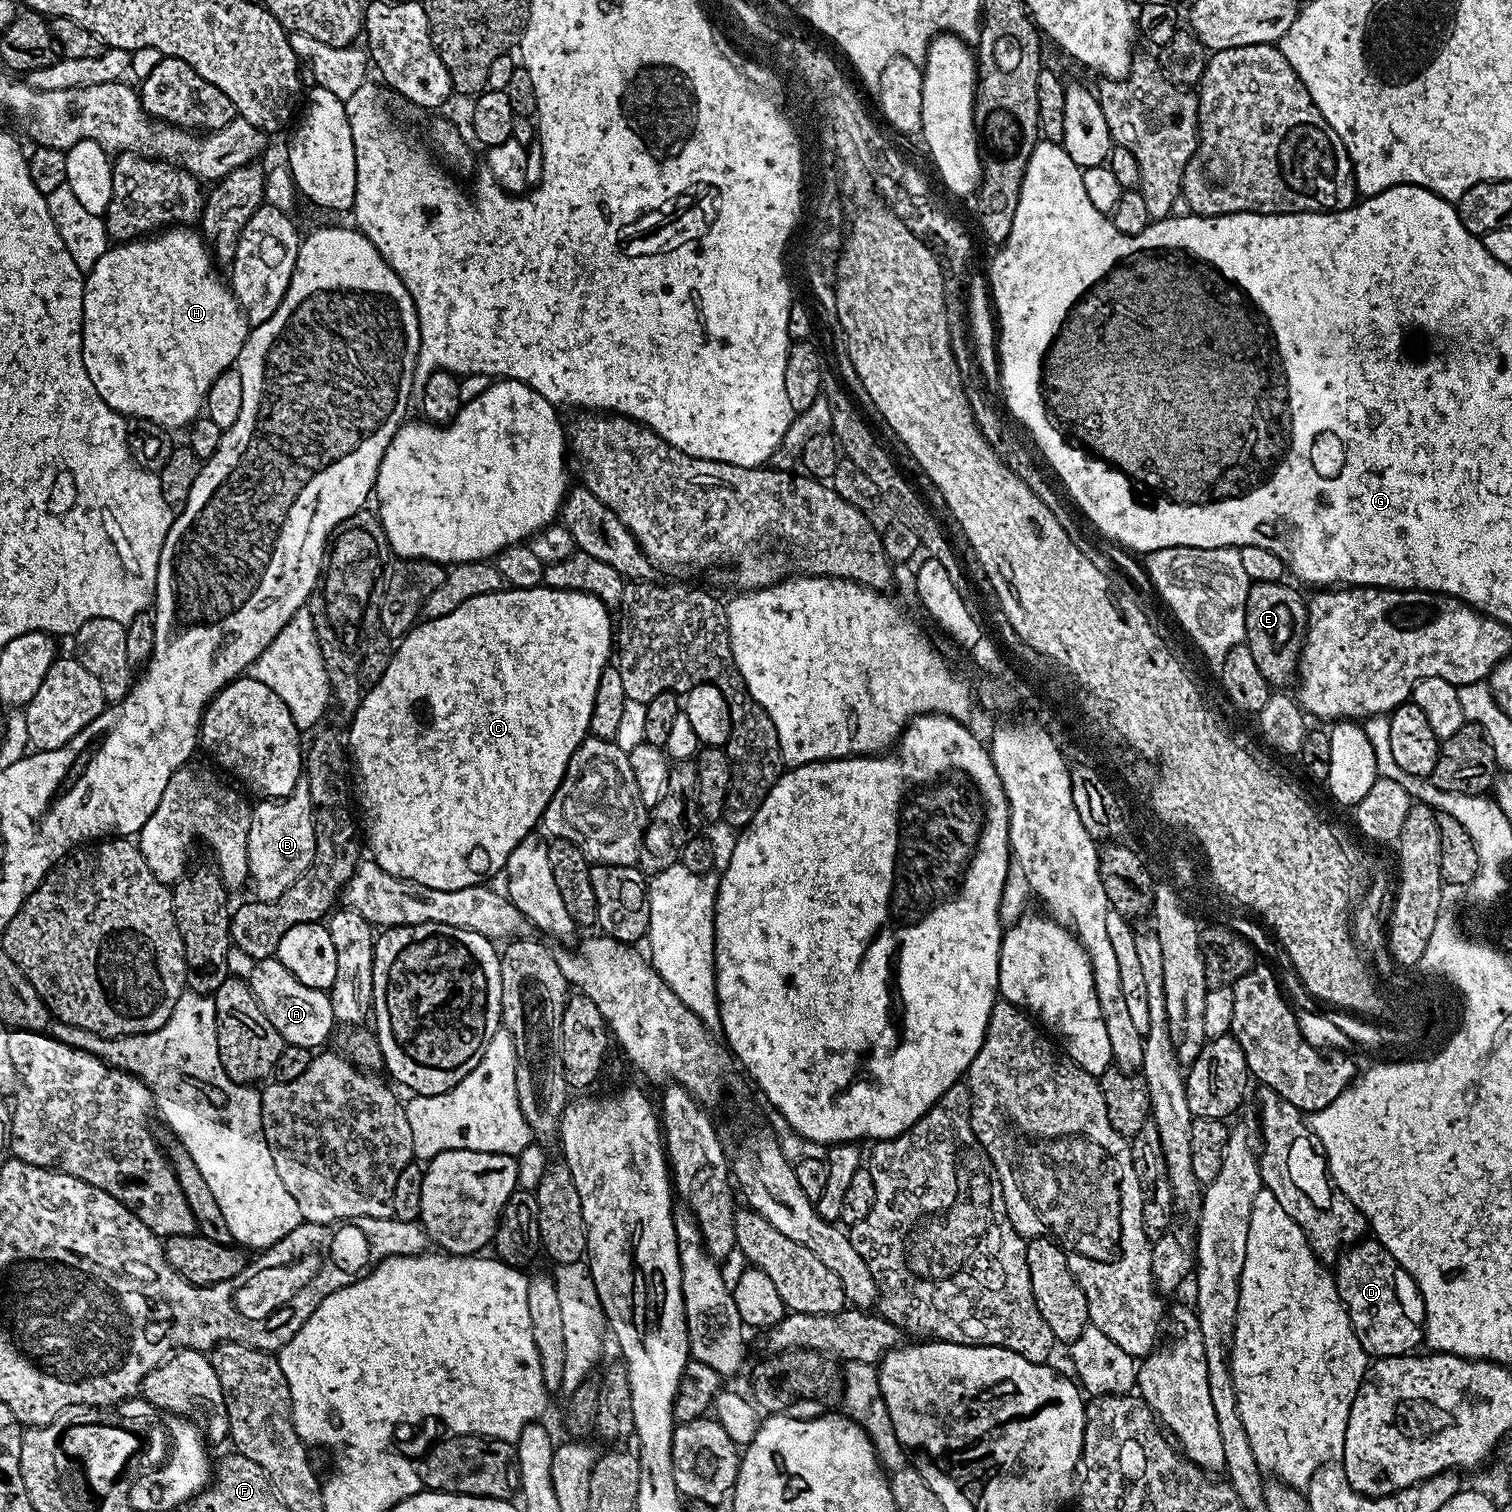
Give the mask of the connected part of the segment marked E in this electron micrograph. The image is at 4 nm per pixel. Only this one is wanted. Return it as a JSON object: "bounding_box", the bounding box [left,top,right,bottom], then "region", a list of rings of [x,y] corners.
{"bounding_box":[1243,581,1308,690],"region":[[[1253,581],[1250,585],[1248,596],[1246,598],[1246,606],[1245,606],[1245,636],[1243,643],[1248,645],[1248,649],[1250,650],[1251,656],[1254,658],[1254,663],[1258,665],[1258,670],[1262,674],[1262,678],[1266,678],[1266,682],[1269,686],[1276,690],[1284,690],[1288,687],[1287,684],[1297,679],[1298,676],[1298,669],[1300,666],[1300,651],[1304,649],[1304,641],[1308,634],[1308,606],[1305,600],[1305,597],[1300,597],[1301,589],[1299,587],[1291,588],[1290,585],[1286,584],[1287,582],[1281,581]]]}

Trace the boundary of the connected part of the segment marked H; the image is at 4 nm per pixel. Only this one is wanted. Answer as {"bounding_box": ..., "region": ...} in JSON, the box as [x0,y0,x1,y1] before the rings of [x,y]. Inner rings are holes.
{"bounding_box":[82,226,250,430],"region":[[[173,226],[159,234],[149,235],[139,240],[129,240],[109,247],[94,263],[93,268],[84,277],[84,301],[82,302],[82,362],[86,366],[86,374],[90,374],[90,382],[94,382],[94,390],[115,412],[125,418],[149,420],[169,430],[187,429],[188,425],[201,415],[205,407],[208,391],[214,381],[224,372],[229,371],[239,361],[240,351],[250,331],[248,318],[240,309],[240,303],[232,295],[231,287],[220,281],[217,265],[212,259],[211,251],[204,243],[203,235],[188,226]]]}

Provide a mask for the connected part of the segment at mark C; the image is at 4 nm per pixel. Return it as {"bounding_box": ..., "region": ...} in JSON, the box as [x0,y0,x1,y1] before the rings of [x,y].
{"bounding_box":[346,586,614,890],"region":[[[508,586],[502,592],[478,594],[478,598],[470,598],[470,602],[462,602],[462,606],[458,606],[458,610],[450,610],[450,614],[439,616],[433,620],[425,619],[423,622],[417,623],[416,627],[395,645],[392,657],[382,674],[382,678],[378,678],[378,682],[364,695],[362,702],[356,707],[356,711],[351,713],[350,720],[352,720],[352,725],[348,728],[348,736],[346,735],[346,744],[350,749],[350,756],[354,761],[355,771],[356,768],[360,771],[360,800],[358,796],[358,808],[359,811],[360,808],[364,811],[364,820],[362,816],[362,836],[366,841],[367,851],[368,848],[372,851],[369,852],[371,859],[375,860],[378,866],[382,866],[382,870],[386,870],[386,874],[397,876],[410,882],[418,882],[422,886],[430,886],[434,890],[462,890],[466,886],[484,884],[491,881],[488,880],[491,876],[499,877],[503,873],[506,862],[510,858],[510,850],[514,850],[514,846],[518,846],[518,842],[522,842],[522,838],[531,836],[537,831],[538,825],[544,819],[546,806],[561,791],[564,775],[574,750],[578,750],[578,746],[589,735],[590,714],[594,710],[594,694],[598,690],[598,678],[602,678],[605,668],[609,667],[610,660],[608,660],[608,655],[611,652],[613,655],[614,652],[614,632],[612,636],[612,620],[608,617],[608,612],[610,612],[609,605],[585,592],[567,592],[566,590],[545,588],[543,586],[536,588]]]}

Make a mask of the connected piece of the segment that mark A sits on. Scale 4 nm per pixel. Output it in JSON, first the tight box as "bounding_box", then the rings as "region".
{"bounding_box":[246,958,336,1050],"region":[[[275,958],[258,960],[251,966],[253,967],[252,973],[247,973],[246,976],[250,990],[254,994],[258,1006],[266,1014],[266,1018],[270,1018],[270,1026],[274,1026],[274,1030],[278,1030],[278,1034],[284,1039],[285,1045],[292,1044],[316,1050],[324,1046],[319,1046],[319,1044],[324,1044],[327,1040],[329,1043],[330,1037],[334,1032],[336,1019],[332,1009],[331,995],[325,989],[302,986],[302,982],[298,982],[298,978],[294,978],[294,974],[290,974],[290,970],[286,970],[286,966],[282,966],[282,962]]]}

